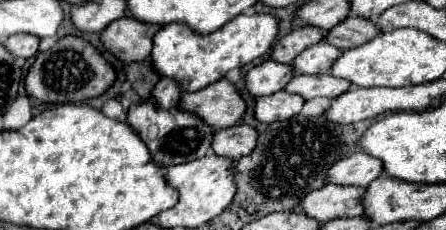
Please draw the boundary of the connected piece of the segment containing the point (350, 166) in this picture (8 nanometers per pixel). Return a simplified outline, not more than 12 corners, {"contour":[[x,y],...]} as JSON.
{"contour":[[351,154],[335,162],[327,182],[367,186],[383,172],[379,160]]}

